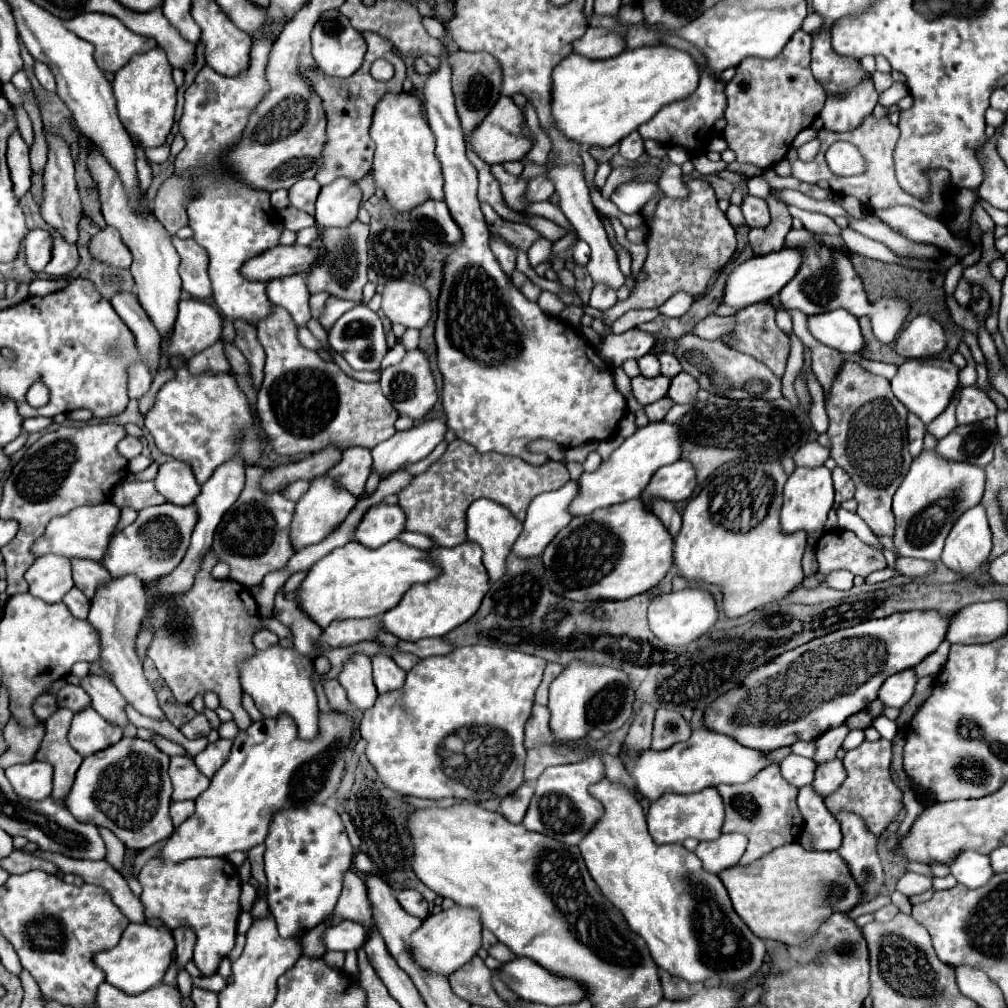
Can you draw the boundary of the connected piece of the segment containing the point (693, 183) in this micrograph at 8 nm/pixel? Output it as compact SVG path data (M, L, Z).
M704 179L686 181L688 197L672 199L662 197L648 225L646 245L648 257L644 261L646 279L636 281L632 293L624 301L616 301L612 309L602 311L602 321L612 325L620 315L630 309L652 309L660 307L678 291L686 291L692 297L700 297L714 271L724 267L736 251L736 233L726 215L718 209L714 189Z

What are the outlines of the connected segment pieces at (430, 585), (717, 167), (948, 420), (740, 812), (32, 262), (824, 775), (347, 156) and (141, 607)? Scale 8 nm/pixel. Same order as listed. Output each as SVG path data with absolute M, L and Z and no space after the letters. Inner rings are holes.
M464 541L464 545L456 545L452 549L448 549L448 547L432 547L432 549L428 549L428 557L434 559L434 563L440 567L440 575L436 579L428 581L428 583L412 585L404 593L404 599L400 599L400 603L396 607L388 609L382 615L384 627L392 635L396 635L398 639L404 639L404 641L418 641L418 639L424 639L424 637L442 637L442 635L446 635L448 631L462 625L464 621L468 621L478 611L478 607L482 603L482 597L490 589L490 577L488 577L484 565L482 565L482 549L480 549L480 545L476 545L472 541Z
M700 155L700 157L692 159L692 163L694 163L696 171L698 171L698 173L702 173L702 175L718 175L720 171L724 171L724 169L728 167L724 161L712 163L712 161L710 161L706 155Z
M959 386L948 405L948 409L944 409L944 413L942 415L938 415L930 425L928 425L928 431L936 437L936 439L942 439L942 437L946 437L958 423L956 423L956 404L959 398L960 391L962 386Z
M770 763L764 767L752 781L742 785L718 785L718 793L724 799L726 805L726 819L724 819L724 833L744 833L748 837L746 853L740 859L740 865L748 865L772 849L792 843L798 839L804 827L804 819L800 815L800 809L796 805L798 789L794 785L788 785L780 773L778 763Z
M30 229L24 239L26 263L32 271L42 271L52 259L52 235L46 229Z
M832 759L832 761L828 761L828 765L818 765L816 779L812 781L812 785L822 797L826 797L832 791L836 791L844 783L844 779L846 779L846 771L844 771L842 761Z
M362 31L362 37L366 39L368 51L364 55L362 67L354 75L340 79L340 77L328 77L326 73L320 73L320 69L316 69L316 65L304 69L304 75L312 83L312 89L320 95L320 99L324 103L324 111L326 111L326 143L324 143L324 153L322 153L324 161L322 161L320 173L316 173L316 177L314 177L320 185L328 185L340 175L348 177L352 181L360 181L372 169L374 141L368 131L370 131L374 107L386 93L396 93L396 95L402 93L406 65L396 55L392 43L386 37L380 37L378 33L372 33L372 31ZM378 57L382 57L394 65L396 75L390 81L376 81L370 77L370 65Z
M126 575L120 579L112 579L108 585L102 585L100 591L96 593L92 605L90 605L90 615L88 621L98 629L100 633L100 661L108 677L112 677L112 683L118 687L118 691L126 697L126 701L138 709L142 715L148 717L164 717L162 709L158 707L156 693L152 691L150 683L146 681L142 673L142 663L138 661L134 653L134 637L138 633L140 621L146 611L146 593L144 593L144 583L140 583L138 577Z

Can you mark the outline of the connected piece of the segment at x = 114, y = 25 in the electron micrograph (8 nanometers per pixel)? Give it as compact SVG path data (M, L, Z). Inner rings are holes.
M82 13L82 15L76 15L72 21L66 21L64 25L72 33L76 33L80 39L94 45L94 61L100 65L102 71L110 71L110 73L116 73L120 67L124 67L132 55L144 53L156 45L154 39L132 33L116 17L104 15L104 13Z

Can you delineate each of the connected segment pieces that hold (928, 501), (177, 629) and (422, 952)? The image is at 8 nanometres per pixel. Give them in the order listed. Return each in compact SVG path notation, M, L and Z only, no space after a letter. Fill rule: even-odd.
M936 449L920 453L912 465L902 485L894 495L894 515L896 515L896 535L894 547L902 557L916 557L926 561L938 561L944 539L948 537L956 519L980 503L984 495L986 473L982 467L972 463L944 461Z
M208 553L204 557L202 569L196 573L196 581L188 593L152 603L150 614L154 619L150 623L156 627L156 637L148 649L148 657L154 661L158 673L162 675L162 679L166 681L166 685L172 689L174 697L180 703L190 703L192 697L196 693L202 693L202 691L216 691L220 695L220 705L232 711L234 723L238 725L240 731L244 731L244 729L248 729L248 725L252 725L252 719L240 703L242 687L240 687L238 665L240 665L240 661L252 657L252 653L254 653L254 645L250 641L252 633L262 625L272 629L274 623L272 621L266 621L266 623L260 621L256 601L252 599L250 589L246 589L244 585L240 585L236 581L216 581L210 577L210 571L216 565L216 561L218 559L212 553Z
M454 905L438 915L430 915L428 921L412 935L412 957L414 961L430 971L450 975L470 961L472 955L482 947L482 925L476 909Z

